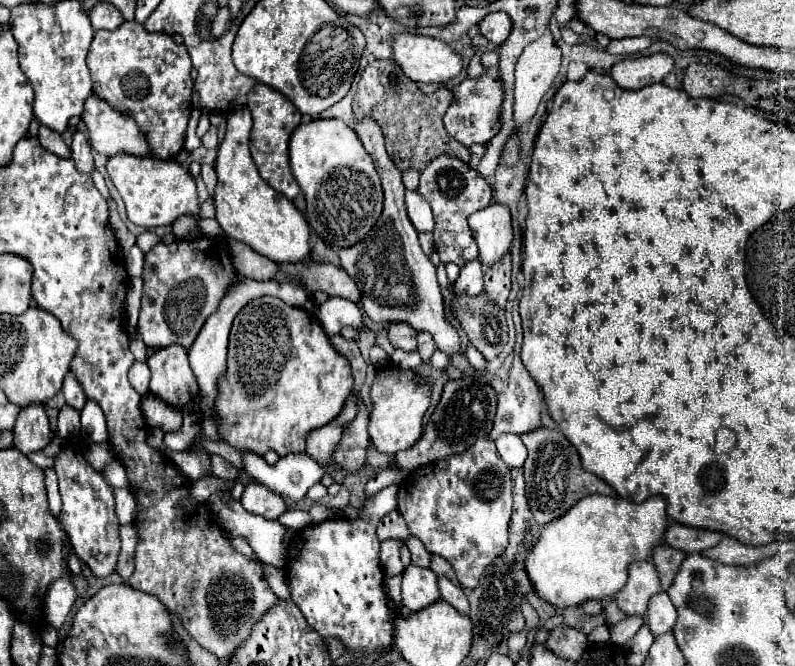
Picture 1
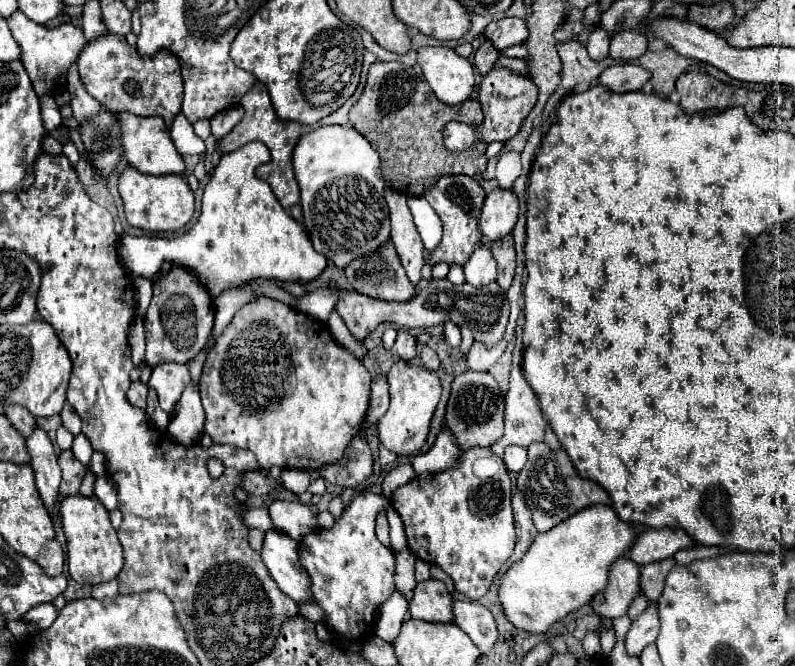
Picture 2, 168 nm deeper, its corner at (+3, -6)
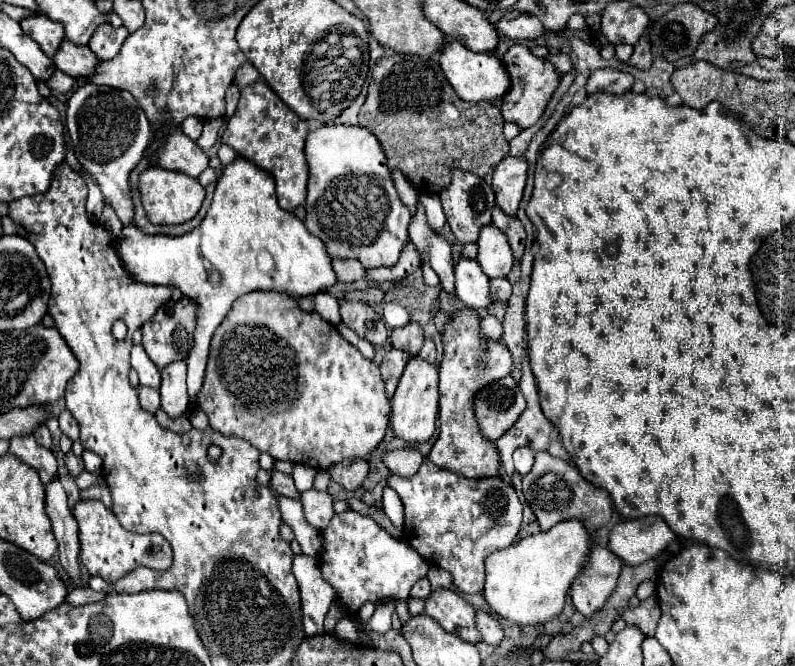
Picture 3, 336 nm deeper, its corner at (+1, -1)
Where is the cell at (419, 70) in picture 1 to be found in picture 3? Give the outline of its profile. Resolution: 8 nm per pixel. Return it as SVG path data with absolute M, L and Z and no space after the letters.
M451 41L443 51L441 51L441 71L445 73L447 81L451 87L459 93L463 101L493 101L501 99L509 91L509 75L507 69L503 67L501 59L495 55L487 53L473 53L471 49L463 47L459 41Z

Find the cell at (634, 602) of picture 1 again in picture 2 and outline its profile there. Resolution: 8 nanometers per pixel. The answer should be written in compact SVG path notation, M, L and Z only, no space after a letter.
M621 558L613 564L609 574L609 586L593 598L593 610L603 618L619 618L627 614L627 608L641 594L641 566L629 558Z

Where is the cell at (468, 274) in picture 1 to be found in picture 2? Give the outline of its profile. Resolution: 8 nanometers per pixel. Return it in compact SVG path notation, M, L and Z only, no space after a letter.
M479 244L475 248L475 252L471 254L471 258L465 262L463 270L465 270L465 282L475 288L483 288L483 286L495 282L497 264L491 256L489 246L485 248L485 244Z

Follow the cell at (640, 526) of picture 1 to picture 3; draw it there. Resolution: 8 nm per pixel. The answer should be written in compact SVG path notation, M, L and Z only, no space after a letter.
M561 521L549 531L527 535L503 551L495 551L485 563L483 597L487 607L503 619L519 625L539 625L557 617L577 573L581 573L591 549L591 533L581 521Z

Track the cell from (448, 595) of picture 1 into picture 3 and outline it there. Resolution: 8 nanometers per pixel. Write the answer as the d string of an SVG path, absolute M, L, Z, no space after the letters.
M477 611L477 623L479 623L477 627L479 627L485 643L489 643L489 645L499 645L501 643L503 627L493 615L489 615L487 611Z

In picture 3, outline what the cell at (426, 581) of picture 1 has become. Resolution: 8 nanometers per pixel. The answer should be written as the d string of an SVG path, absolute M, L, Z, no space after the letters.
M449 589L433 591L425 601L425 613L463 641L473 645L481 643L481 635L475 625L477 611L459 593Z

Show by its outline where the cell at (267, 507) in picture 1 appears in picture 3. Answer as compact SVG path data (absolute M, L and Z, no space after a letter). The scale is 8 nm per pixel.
M309 489L309 491L301 493L301 503L303 503L303 511L305 511L307 521L319 531L323 531L329 525L331 517L335 515L333 497L327 491Z

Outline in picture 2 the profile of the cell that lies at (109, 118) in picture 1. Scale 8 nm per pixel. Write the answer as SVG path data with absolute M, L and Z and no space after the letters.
M127 112L115 114L119 128L121 128L121 146L123 146L123 158L137 168L141 174L153 174L153 176L163 176L163 174L183 174L185 164L181 154L175 150L171 136L165 128L165 122L157 116L151 118L141 118L133 116Z

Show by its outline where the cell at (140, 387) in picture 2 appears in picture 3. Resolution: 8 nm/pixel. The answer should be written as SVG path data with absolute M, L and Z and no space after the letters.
M139 387L139 403L145 411L155 413L159 409L159 391L157 389L147 389Z

